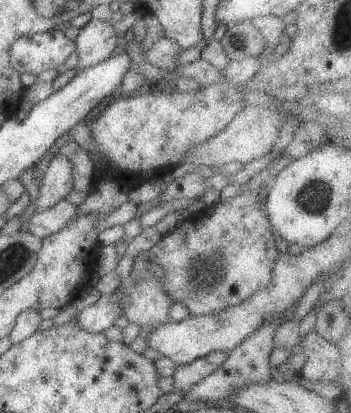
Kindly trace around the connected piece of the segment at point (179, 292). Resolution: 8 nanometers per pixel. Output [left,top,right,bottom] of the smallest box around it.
[145,188,278,314]

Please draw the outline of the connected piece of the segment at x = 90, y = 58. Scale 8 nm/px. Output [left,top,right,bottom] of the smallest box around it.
[74,17,117,70]

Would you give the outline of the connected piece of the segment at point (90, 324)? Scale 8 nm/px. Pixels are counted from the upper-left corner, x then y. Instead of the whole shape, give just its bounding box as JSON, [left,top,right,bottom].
[75,296,120,333]

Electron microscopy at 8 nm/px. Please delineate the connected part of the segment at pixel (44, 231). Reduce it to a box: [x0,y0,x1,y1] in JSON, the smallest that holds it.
[27,198,80,239]

